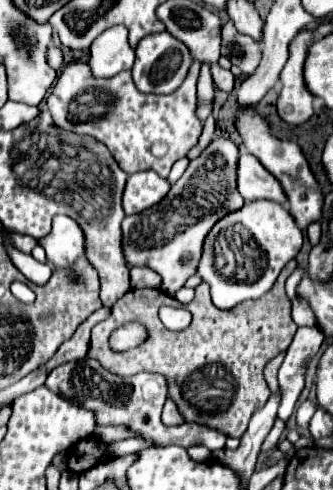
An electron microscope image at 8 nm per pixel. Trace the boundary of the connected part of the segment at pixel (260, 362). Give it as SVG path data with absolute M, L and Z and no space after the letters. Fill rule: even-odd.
M289 261L267 295L239 303L233 309L217 309L211 305L207 283L197 285L195 299L187 305L167 297L159 289L131 289L111 307L111 315L93 327L87 357L97 359L115 375L133 375L139 371L165 375L169 381L169 399L177 405L187 423L195 421L227 437L241 437L249 417L263 407L271 395L263 379L263 367L291 345L297 331L291 319L291 301L285 295L285 279L295 267L297 263ZM163 305L191 311L191 325L183 331L163 327L159 321L159 309ZM131 321L147 329L147 339L129 351L113 351L109 347L109 335Z

